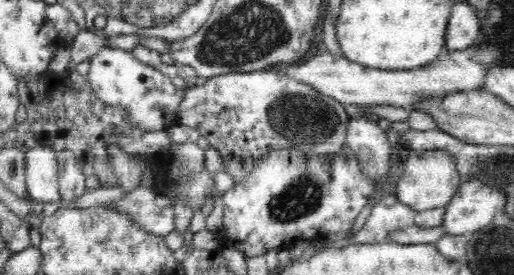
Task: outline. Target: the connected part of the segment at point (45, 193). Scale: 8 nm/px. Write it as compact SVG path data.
M39 146L26 153L25 178L30 200L50 203L60 199L57 153Z

